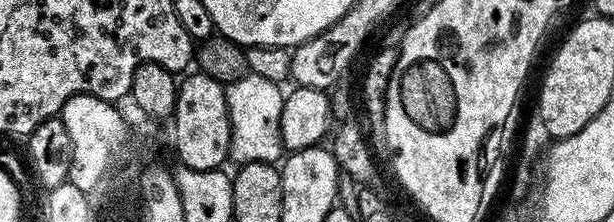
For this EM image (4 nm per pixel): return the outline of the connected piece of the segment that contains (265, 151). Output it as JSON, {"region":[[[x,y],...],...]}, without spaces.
{"region":[[[249,73],[244,79],[226,86],[226,102],[228,103],[228,115],[230,116],[230,155],[231,162],[238,161],[239,166],[257,161],[269,161],[278,163],[283,160],[284,150],[280,137],[280,111],[284,93],[279,86],[274,85],[268,79],[260,79],[260,75]]]}

